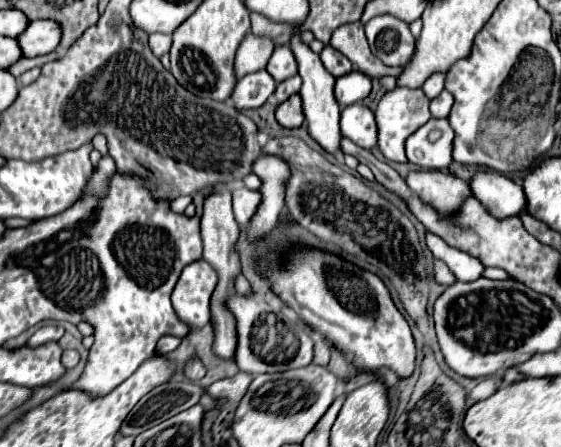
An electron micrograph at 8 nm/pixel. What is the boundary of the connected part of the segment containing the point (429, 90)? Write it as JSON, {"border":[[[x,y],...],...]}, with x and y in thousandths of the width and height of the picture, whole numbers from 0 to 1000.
{"border":[[[781,163],[781,168],[774,168],[774,172],[766,172],[766,177],[756,181],[752,204],[759,208],[763,221],[774,221],[791,199],[791,181],[795,181],[795,163]]]}

